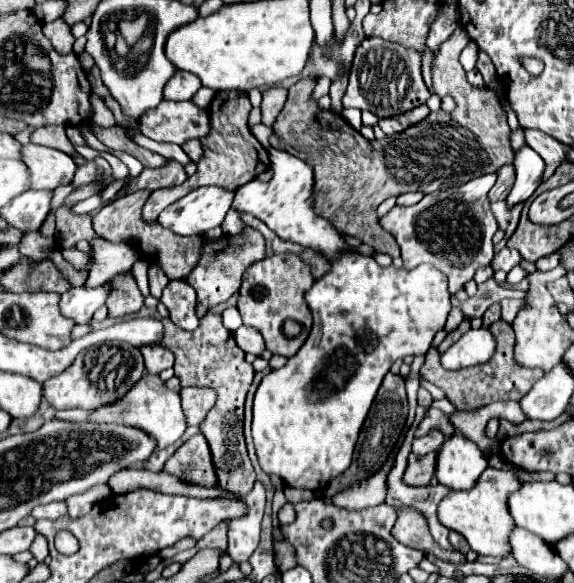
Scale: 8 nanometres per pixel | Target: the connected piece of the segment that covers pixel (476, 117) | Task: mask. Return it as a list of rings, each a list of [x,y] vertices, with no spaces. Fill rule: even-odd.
[[[458,26],[454,30],[452,38],[448,38],[448,42],[444,42],[444,46],[440,46],[440,50],[434,54],[434,58],[436,58],[434,66],[432,66],[434,92],[438,96],[450,94],[456,100],[456,110],[452,114],[440,116],[440,122],[436,122],[436,118],[434,118],[432,126],[428,126],[428,128],[424,128],[424,122],[422,122],[400,134],[394,134],[394,138],[386,136],[382,140],[368,142],[342,116],[338,116],[330,110],[320,110],[318,104],[310,98],[310,92],[316,84],[316,80],[312,76],[296,82],[290,88],[284,110],[280,112],[278,120],[274,122],[274,134],[270,136],[270,146],[280,148],[288,154],[294,154],[296,158],[300,158],[302,162],[312,166],[312,170],[314,170],[314,188],[312,188],[314,212],[318,216],[322,216],[324,220],[328,220],[340,234],[350,234],[350,236],[362,240],[364,244],[372,246],[376,252],[384,252],[384,254],[390,254],[392,258],[398,258],[400,248],[396,246],[394,238],[380,228],[380,224],[376,220],[376,206],[382,200],[386,200],[390,196],[400,196],[404,192],[414,192],[414,190],[428,194],[428,192],[460,186],[476,176],[496,172],[504,164],[514,162],[514,150],[510,146],[510,126],[506,122],[506,112],[502,110],[498,96],[488,88],[472,86],[466,80],[464,68],[458,60],[458,56],[468,42],[470,42],[470,38],[468,38],[466,30]],[[448,120],[456,122],[458,126],[446,126]]]

